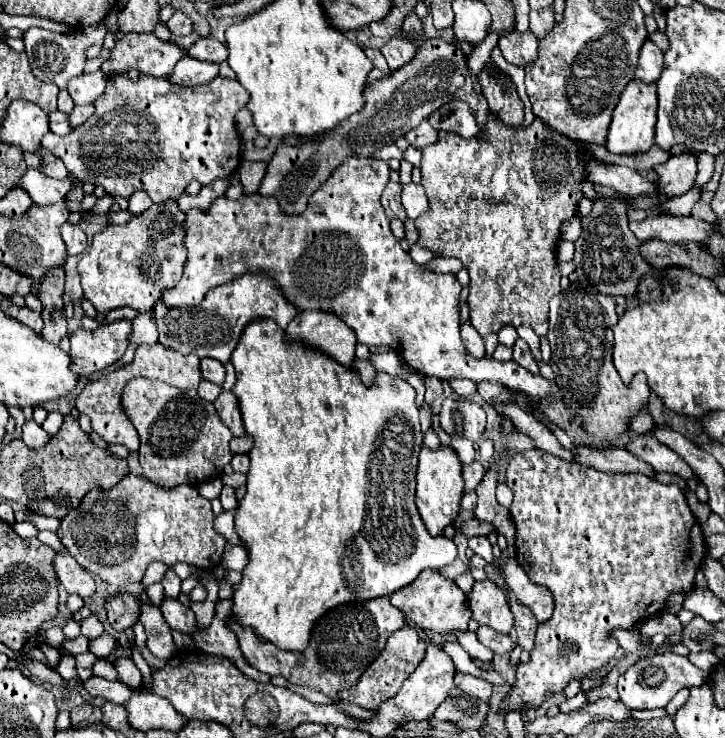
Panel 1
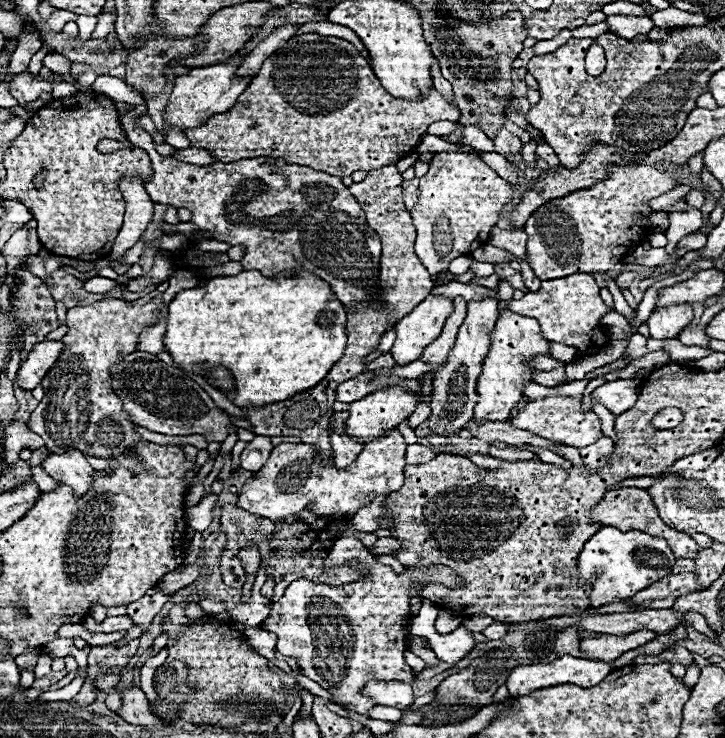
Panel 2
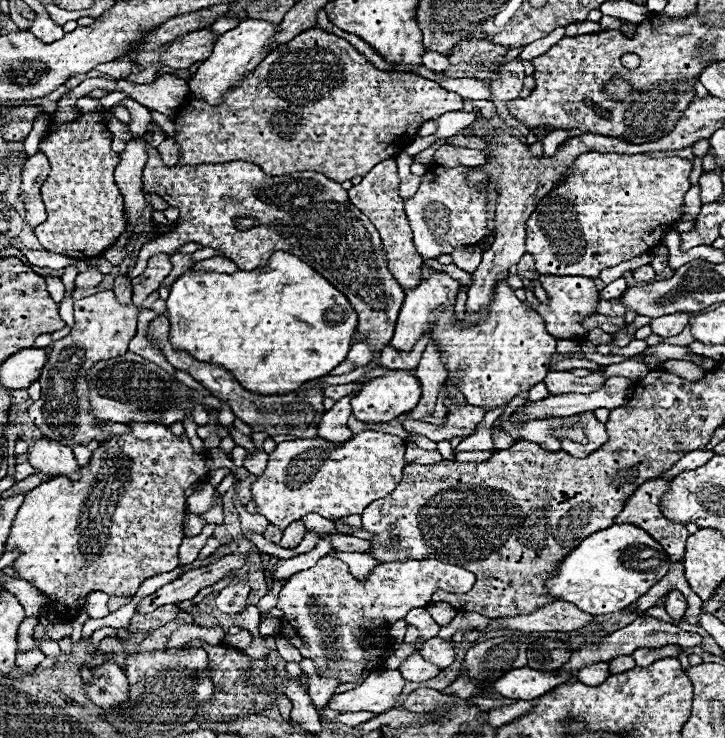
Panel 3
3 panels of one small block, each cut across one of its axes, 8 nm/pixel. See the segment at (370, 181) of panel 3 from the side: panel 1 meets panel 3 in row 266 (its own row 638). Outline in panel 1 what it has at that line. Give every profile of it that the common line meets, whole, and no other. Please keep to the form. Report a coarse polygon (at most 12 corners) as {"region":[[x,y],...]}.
{"region":[[394,632],[358,684],[340,698],[372,710],[416,670],[426,642]]}

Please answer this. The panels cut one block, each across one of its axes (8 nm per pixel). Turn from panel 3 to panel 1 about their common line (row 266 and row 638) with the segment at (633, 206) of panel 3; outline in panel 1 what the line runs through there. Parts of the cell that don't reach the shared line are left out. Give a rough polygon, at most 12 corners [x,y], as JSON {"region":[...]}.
{"region":[[512,454],[516,558],[554,616],[504,710],[542,704],[694,588],[678,484]]}

